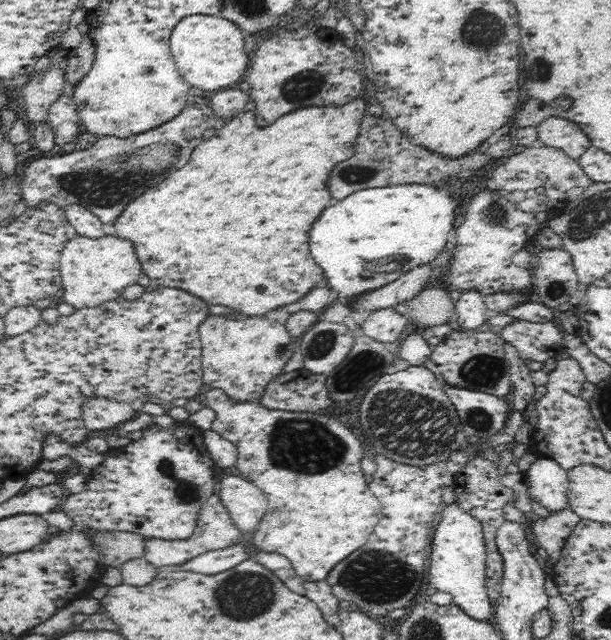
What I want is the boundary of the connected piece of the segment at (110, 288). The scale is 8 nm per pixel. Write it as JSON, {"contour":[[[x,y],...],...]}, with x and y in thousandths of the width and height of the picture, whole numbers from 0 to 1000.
{"contour":[[[126,366],[106,381],[98,398],[103,473],[123,483],[155,481],[201,461],[201,452],[224,442],[231,414],[221,398],[218,380],[175,367],[159,373]]]}

